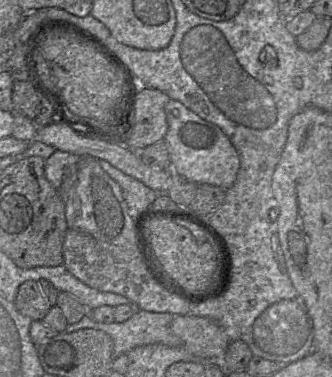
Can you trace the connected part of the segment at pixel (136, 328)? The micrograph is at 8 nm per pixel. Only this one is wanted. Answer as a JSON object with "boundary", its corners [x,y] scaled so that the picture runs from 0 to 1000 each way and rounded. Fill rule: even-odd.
{"boundary":[[[416,822],[370,857],[304,857],[286,851],[271,830],[226,859],[205,859],[196,881],[277,870],[322,883],[340,905],[343,952],[392,928],[452,912],[491,912],[491,886],[506,875],[524,836]]]}

